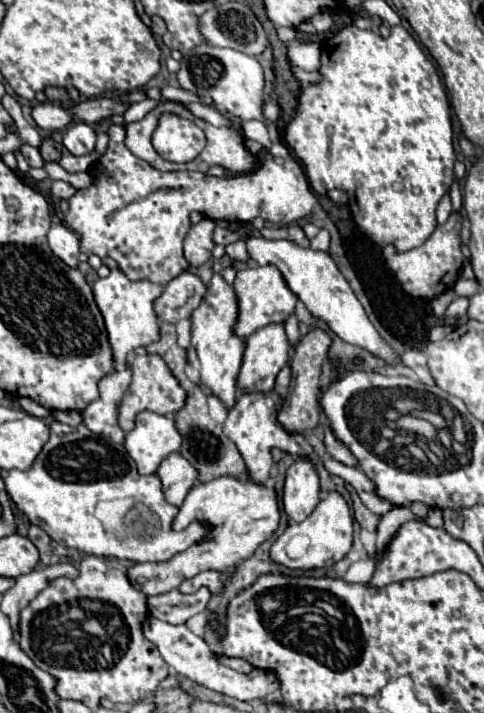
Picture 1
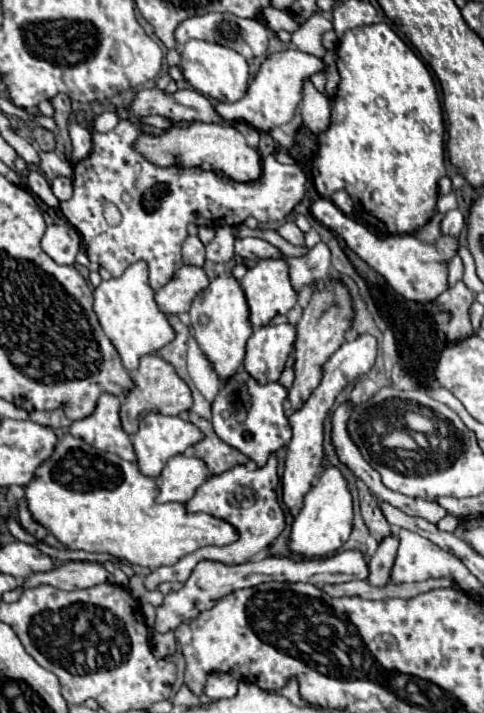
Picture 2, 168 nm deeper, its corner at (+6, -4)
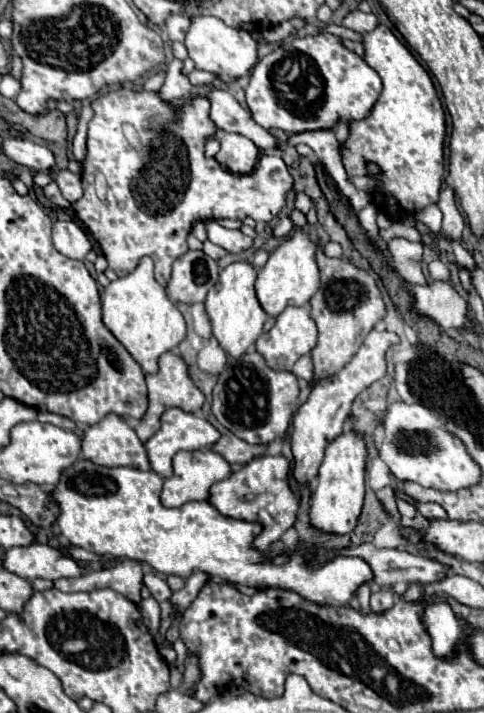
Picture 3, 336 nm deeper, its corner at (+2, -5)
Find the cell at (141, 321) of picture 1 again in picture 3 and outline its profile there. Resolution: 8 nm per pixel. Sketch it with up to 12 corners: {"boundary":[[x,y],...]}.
{"boundary":[[152,258],[110,282],[102,320],[144,374],[186,338]]}

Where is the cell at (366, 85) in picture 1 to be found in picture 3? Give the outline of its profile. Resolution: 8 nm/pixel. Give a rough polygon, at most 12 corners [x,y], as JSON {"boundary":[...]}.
{"boundary":[[390,28],[362,36],[382,78],[340,156],[400,220],[440,196],[444,108]]}

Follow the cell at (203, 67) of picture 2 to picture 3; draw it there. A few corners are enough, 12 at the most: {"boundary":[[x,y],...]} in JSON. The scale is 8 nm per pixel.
{"boundary":[[214,16],[192,18],[184,44],[226,84],[248,74],[258,44]]}

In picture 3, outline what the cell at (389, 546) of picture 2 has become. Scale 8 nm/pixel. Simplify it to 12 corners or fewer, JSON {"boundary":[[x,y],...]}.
{"boundary":[[392,588],[372,592],[370,606],[374,612],[384,612],[394,604]]}

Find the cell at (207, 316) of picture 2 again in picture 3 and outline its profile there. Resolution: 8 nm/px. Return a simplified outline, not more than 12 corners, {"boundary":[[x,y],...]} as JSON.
{"boundary":[[234,262],[204,302],[212,336],[232,358],[254,346],[268,318],[256,268]]}

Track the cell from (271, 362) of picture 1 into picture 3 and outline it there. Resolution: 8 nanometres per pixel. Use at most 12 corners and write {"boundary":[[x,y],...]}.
{"boundary":[[300,306],[276,316],[256,340],[272,370],[292,370],[316,346],[316,326]]}

